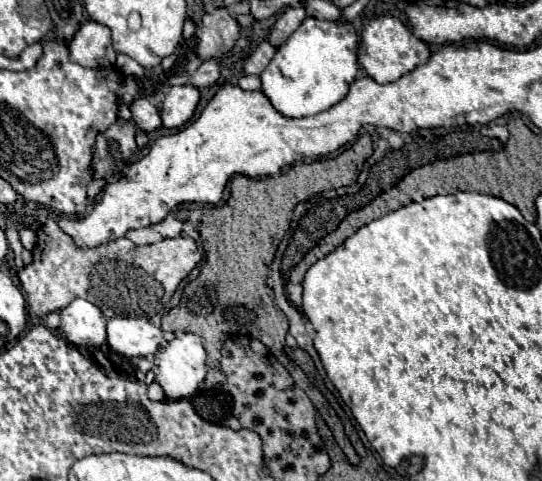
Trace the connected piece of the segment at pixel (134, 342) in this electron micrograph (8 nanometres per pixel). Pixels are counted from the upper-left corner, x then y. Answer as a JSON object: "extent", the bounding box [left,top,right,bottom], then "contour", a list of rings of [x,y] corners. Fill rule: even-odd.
{"extent":[107,317,163,357],"contour":[[[115,317],[107,321],[107,341],[125,357],[147,357],[163,345],[163,331],[147,317]]]}

